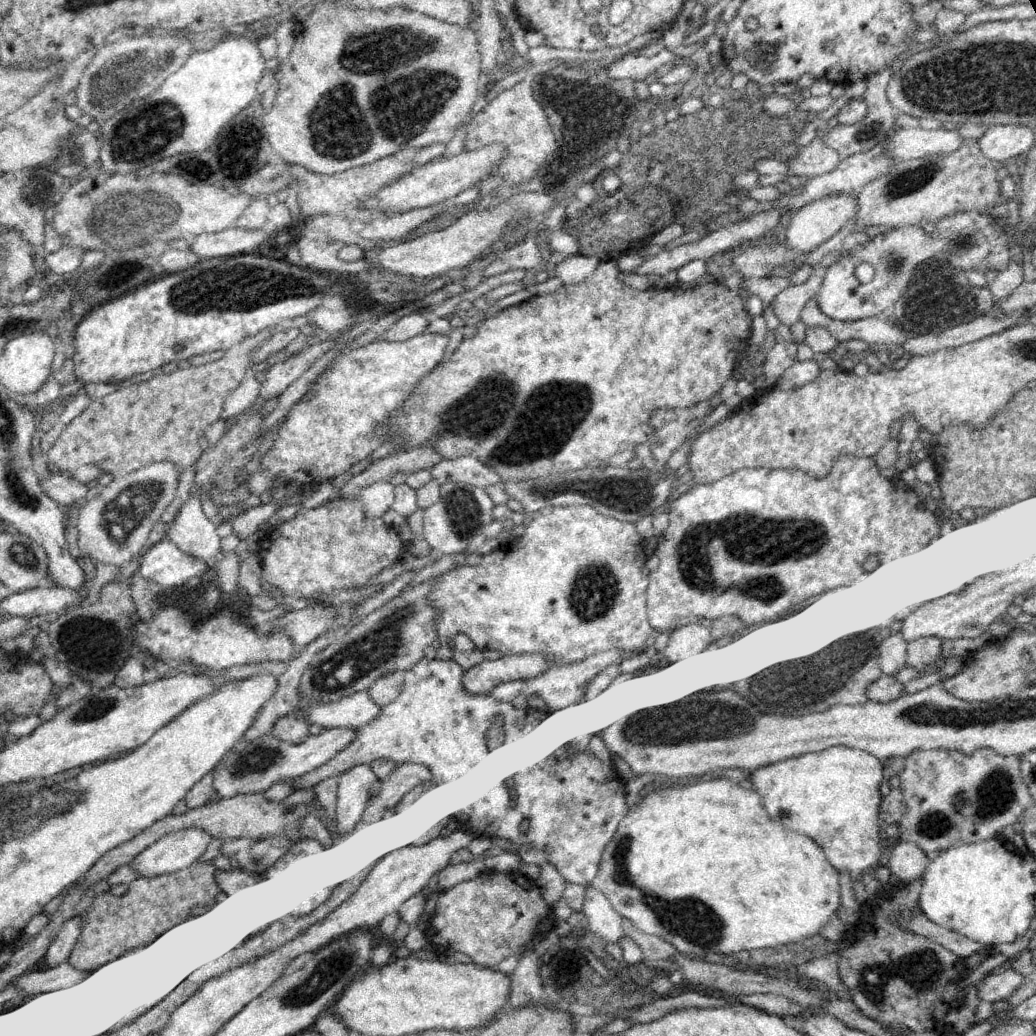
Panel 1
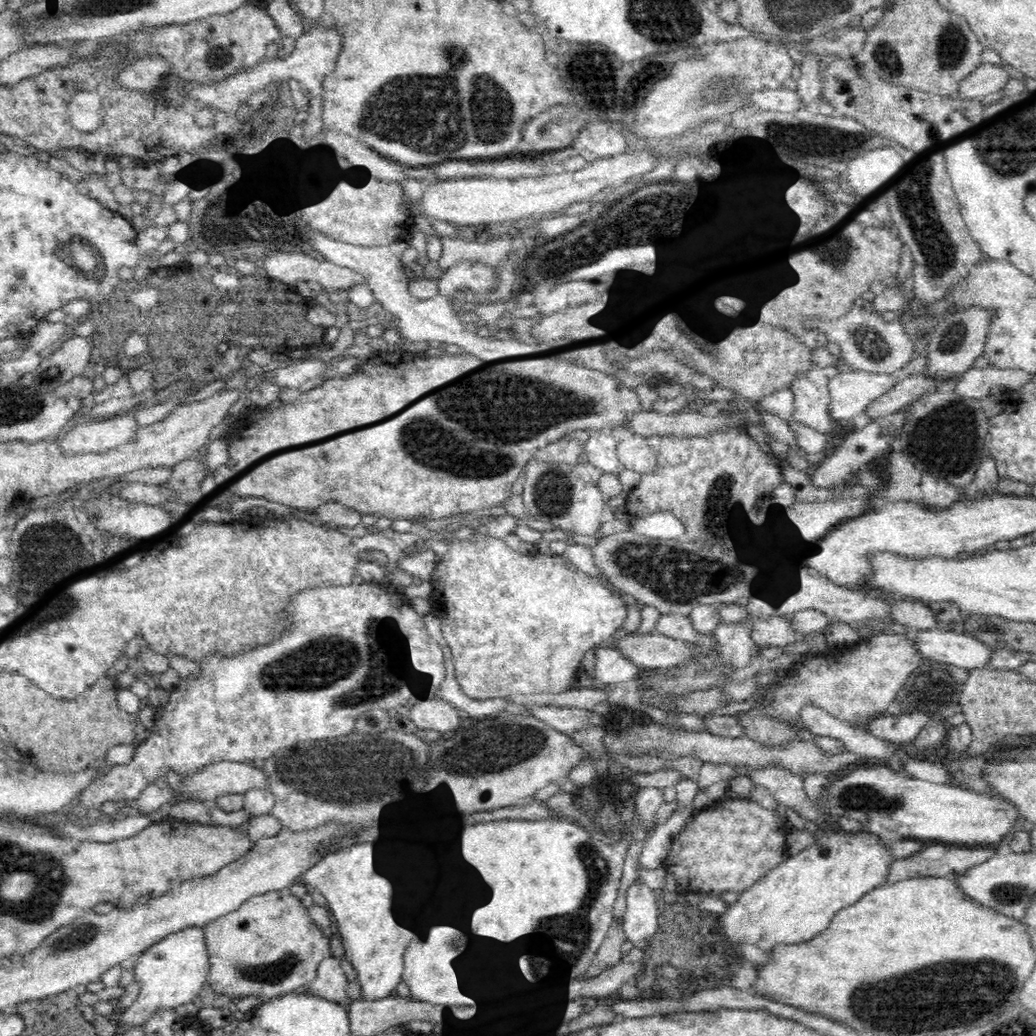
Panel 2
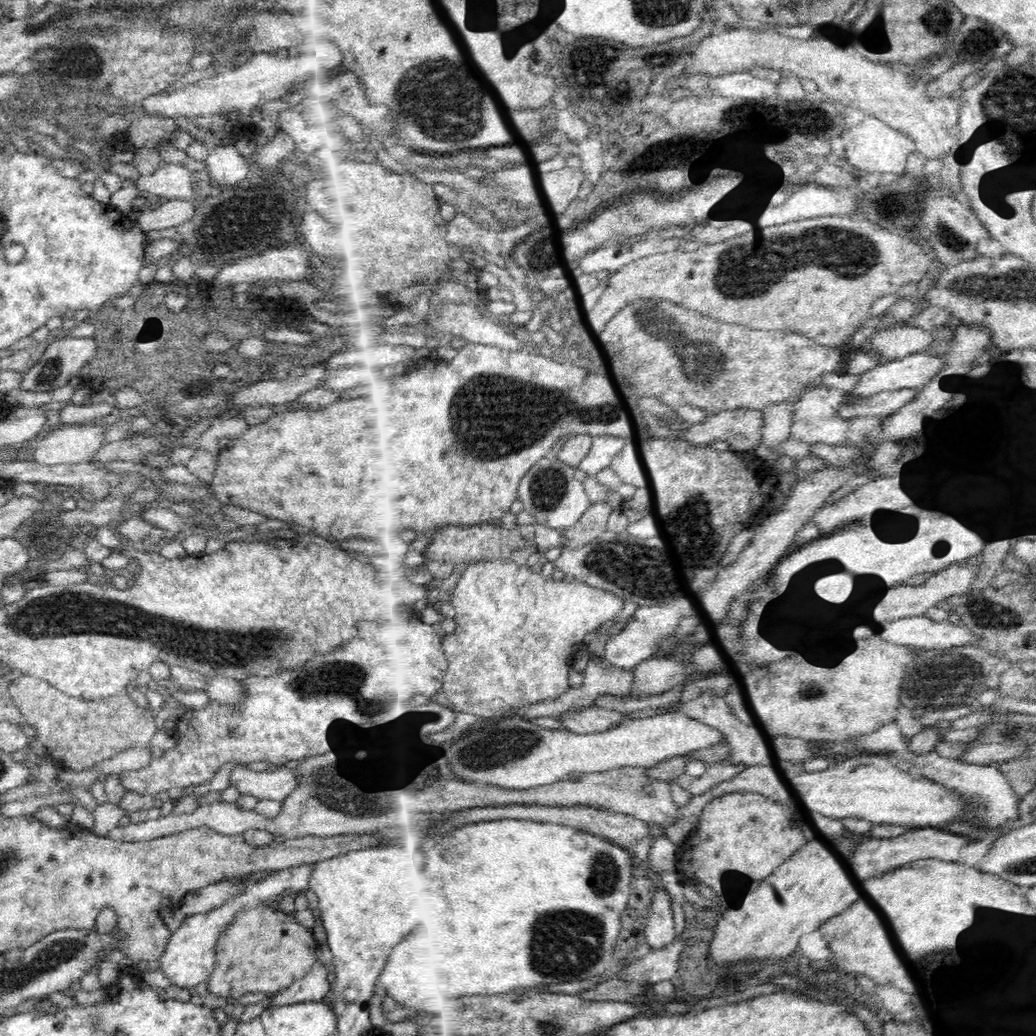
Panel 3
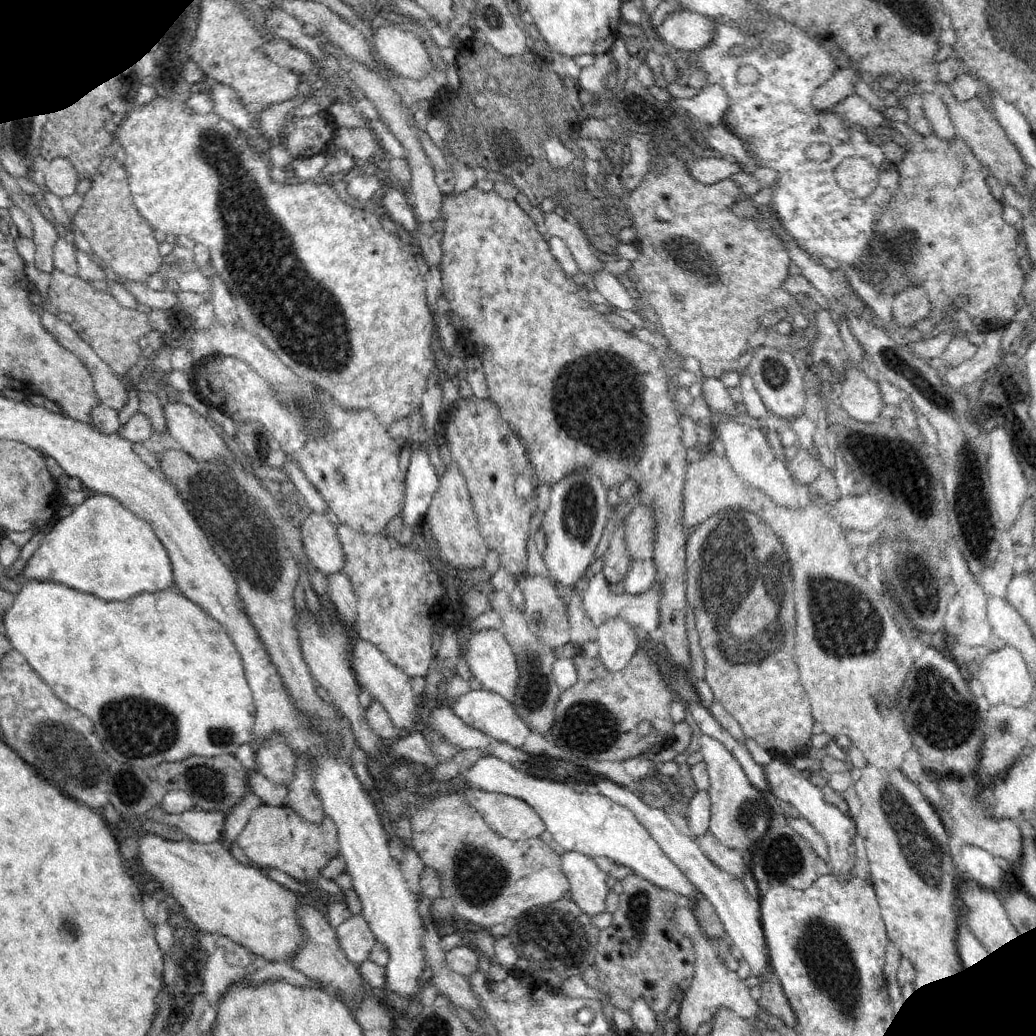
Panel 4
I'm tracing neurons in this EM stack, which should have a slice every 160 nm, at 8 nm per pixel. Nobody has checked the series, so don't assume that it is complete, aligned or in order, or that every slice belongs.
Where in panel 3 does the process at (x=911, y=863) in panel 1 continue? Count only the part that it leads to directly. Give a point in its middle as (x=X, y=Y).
(x=316, y=986)

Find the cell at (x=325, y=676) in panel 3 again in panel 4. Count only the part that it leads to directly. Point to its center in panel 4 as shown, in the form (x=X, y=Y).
(x=350, y=460)

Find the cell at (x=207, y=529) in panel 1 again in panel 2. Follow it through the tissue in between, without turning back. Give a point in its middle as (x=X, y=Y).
(x=811, y=396)

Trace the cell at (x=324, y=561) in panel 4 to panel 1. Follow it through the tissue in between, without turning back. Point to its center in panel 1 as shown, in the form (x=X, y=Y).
(x=688, y=644)

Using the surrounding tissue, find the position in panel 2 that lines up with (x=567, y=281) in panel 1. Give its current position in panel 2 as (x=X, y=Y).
(x=363, y=350)

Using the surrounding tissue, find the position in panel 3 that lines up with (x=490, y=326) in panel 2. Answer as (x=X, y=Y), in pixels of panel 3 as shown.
(x=505, y=319)

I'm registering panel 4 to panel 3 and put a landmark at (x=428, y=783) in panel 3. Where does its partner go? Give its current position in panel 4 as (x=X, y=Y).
(x=245, y=565)

